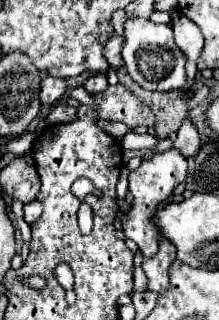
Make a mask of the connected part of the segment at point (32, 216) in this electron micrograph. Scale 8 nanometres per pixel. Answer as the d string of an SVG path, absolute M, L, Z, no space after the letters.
M37 200L27 202L27 204L23 206L23 218L25 218L27 224L33 224L39 216L41 216L41 204L39 204Z

